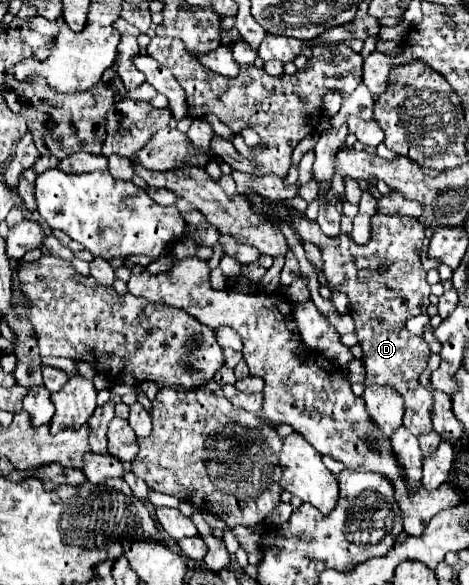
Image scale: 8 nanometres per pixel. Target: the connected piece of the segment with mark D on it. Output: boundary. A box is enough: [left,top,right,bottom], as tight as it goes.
[244,188,442,456]

